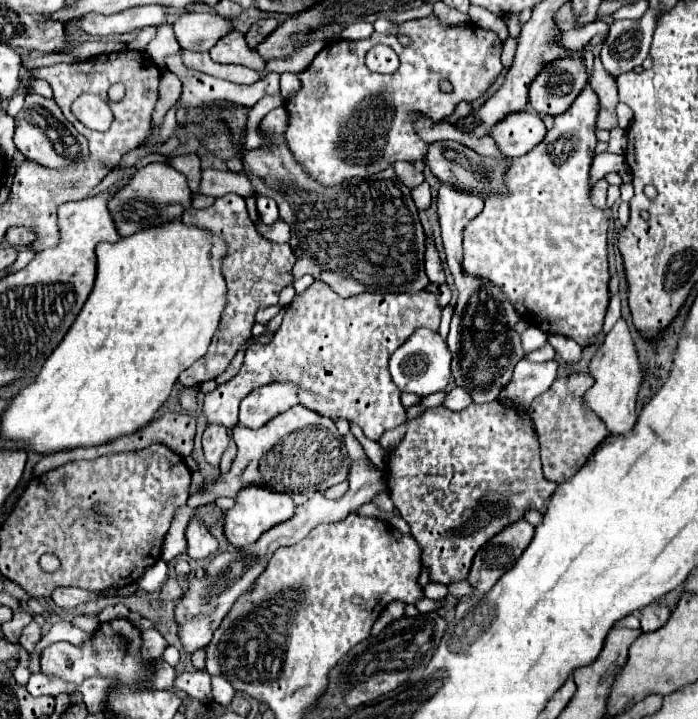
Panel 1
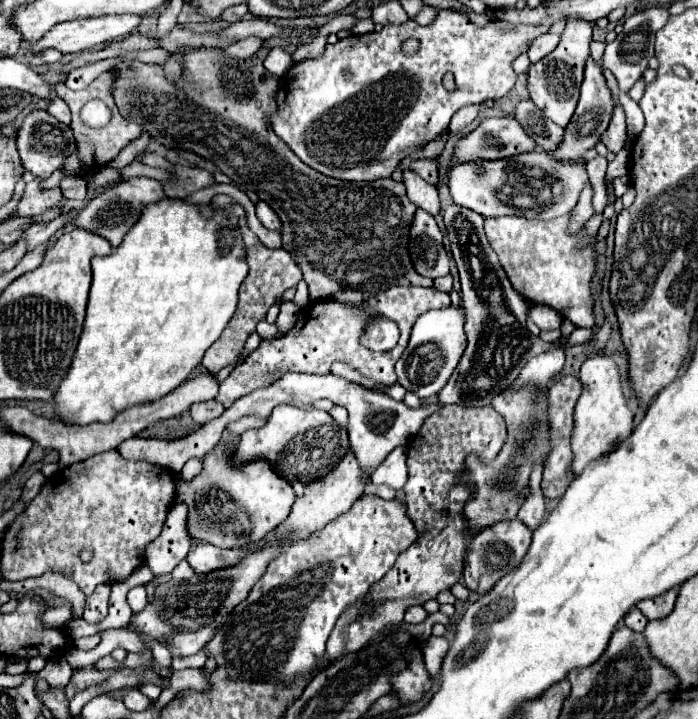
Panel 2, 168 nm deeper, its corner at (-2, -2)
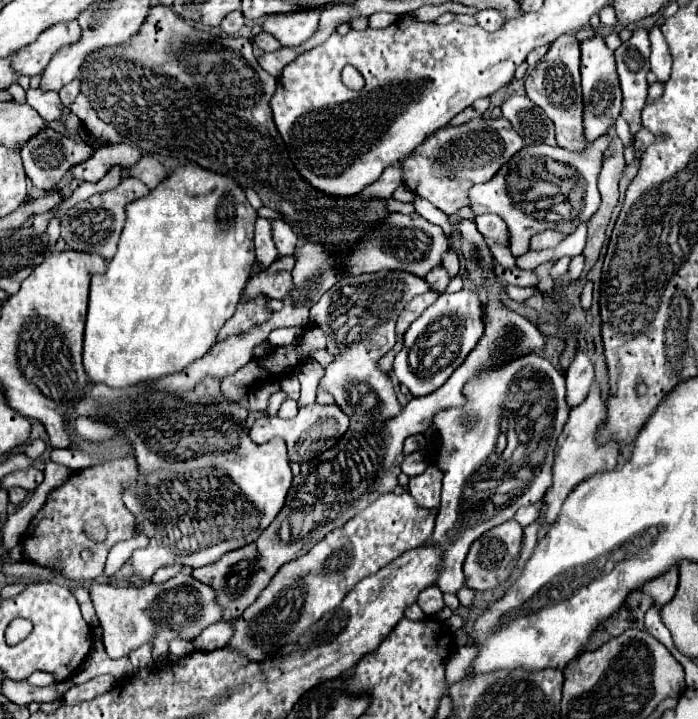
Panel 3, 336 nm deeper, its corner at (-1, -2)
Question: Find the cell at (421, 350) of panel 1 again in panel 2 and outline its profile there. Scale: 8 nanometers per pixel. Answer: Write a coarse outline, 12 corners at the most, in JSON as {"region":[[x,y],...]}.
{"region":[[462,304],[416,320],[396,362],[420,400],[444,388],[464,352]]}

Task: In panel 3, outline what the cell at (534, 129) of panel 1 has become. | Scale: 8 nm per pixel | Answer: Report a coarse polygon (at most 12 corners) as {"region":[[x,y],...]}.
{"region":[[483,116],[443,126],[403,180],[445,214],[525,142]]}

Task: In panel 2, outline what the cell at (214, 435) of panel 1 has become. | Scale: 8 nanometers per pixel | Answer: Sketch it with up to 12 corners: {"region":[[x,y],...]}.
{"region":[[214,400],[190,408],[195,422],[210,422],[224,412]]}

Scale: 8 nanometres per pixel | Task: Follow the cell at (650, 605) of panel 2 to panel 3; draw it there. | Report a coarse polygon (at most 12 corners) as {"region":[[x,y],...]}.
{"region":[[679,570],[651,580],[641,592],[653,598],[653,606],[663,608],[675,596]]}

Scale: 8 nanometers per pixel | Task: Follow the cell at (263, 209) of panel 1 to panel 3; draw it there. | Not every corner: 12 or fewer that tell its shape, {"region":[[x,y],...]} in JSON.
{"region":[[279,218],[271,222],[279,256],[295,252],[299,238]]}

